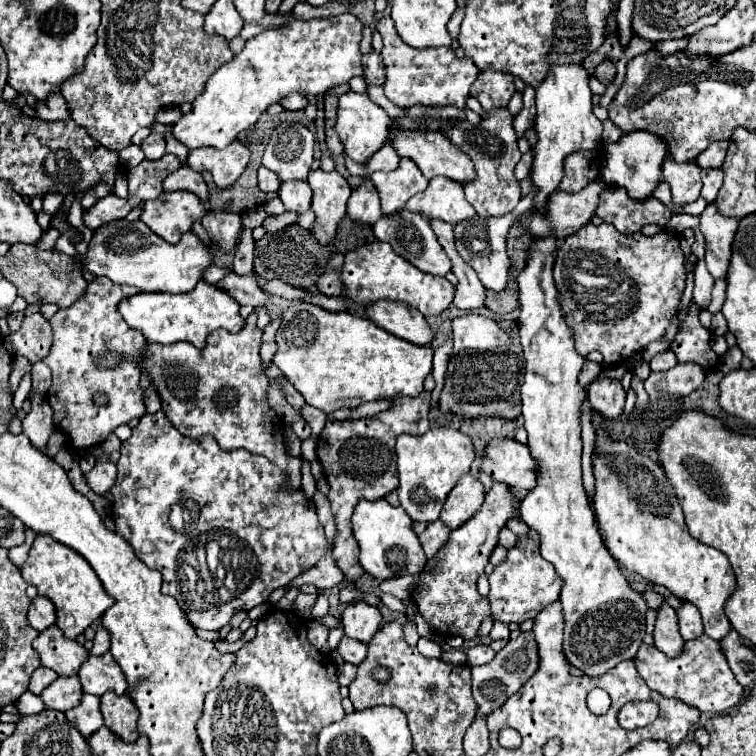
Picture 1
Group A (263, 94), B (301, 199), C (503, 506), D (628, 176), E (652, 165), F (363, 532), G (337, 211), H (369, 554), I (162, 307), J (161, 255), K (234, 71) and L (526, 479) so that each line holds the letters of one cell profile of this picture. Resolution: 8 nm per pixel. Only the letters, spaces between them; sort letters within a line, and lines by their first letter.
A K
B
C
D E
F H
G
I
J
L

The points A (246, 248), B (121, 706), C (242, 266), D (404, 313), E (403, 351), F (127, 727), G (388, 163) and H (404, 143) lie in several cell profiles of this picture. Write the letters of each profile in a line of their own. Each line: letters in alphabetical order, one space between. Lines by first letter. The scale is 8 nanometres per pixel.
A C
B F
D
E
G
H

